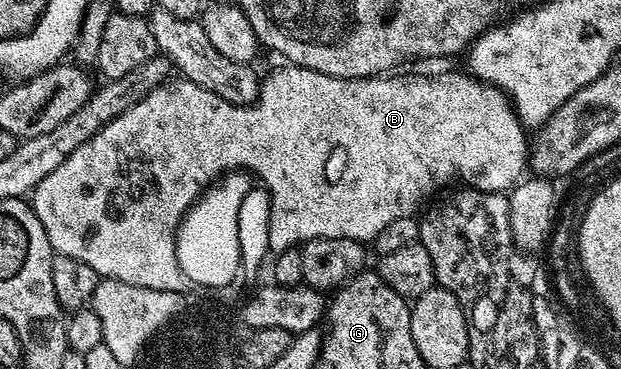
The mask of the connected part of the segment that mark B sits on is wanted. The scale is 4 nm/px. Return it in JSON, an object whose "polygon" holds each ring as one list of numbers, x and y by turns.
{"polygon":[[290,63,280,64,280,69,272,71,268,77,262,78,259,86,259,98,252,105,234,105,225,99,221,99,221,95,213,95,213,91,205,91,205,87,197,87,197,83,185,81,182,79,168,79,159,85,153,91,149,91,149,95,145,95,145,99,141,99,133,107,129,107,129,111,125,111,121,115,117,115,117,119,113,119,105,127,101,127,101,131,97,131,97,135,93,135,93,139,89,139,77,147,75,151,55,171,50,172,45,179,41,180,36,186,33,196,30,198,29,204,35,210,37,219,41,219,41,227,45,227,45,235,49,235,49,243,56,253,61,255,69,255,69,259,81,259,81,263,89,263,89,267,93,267,93,271,97,271,100,278,106,279,112,277,121,283,129,283,137,287,149,287,153,291,176,291,180,288,179,284,184,284,185,278,178,267,177,251,175,250,175,237,178,235,179,225,182,223,188,209,194,204,208,187,213,186,226,174,232,171,246,171,252,178,260,177,263,180,262,188,269,194,270,206,270,229,268,231,268,243,272,254,284,253,286,249,294,249,302,246,304,241,312,241,318,237,328,237,329,239,353,239,364,243,374,242,375,236,396,219,405,219,412,216,416,211,415,208,426,199,427,193,431,193,434,189,442,187,446,181,459,181,464,186,480,189,486,193,507,193,519,184,524,176,523,168,526,170,529,165,529,137,525,132,524,125,519,122,519,116,515,114,515,109,511,105,511,101,507,98,507,94,503,93,495,85,489,85,485,81,478,81,476,77,472,77,470,72,463,73,439,73,436,77,395,77,396,75,380,75,378,77,334,77,333,75,325,75,321,71,313,71,306,69,300,65,292,65]]}

